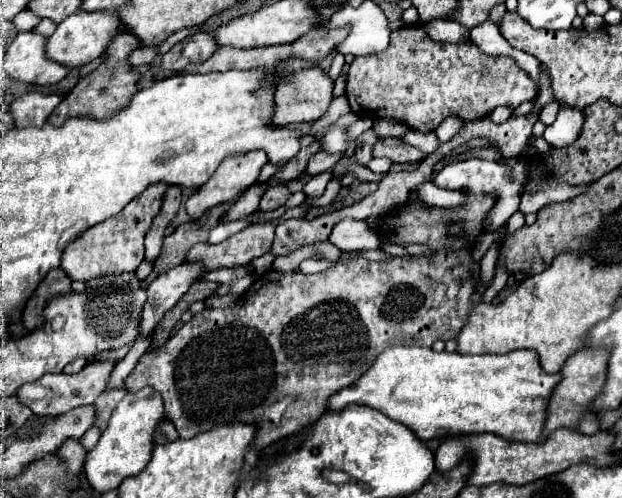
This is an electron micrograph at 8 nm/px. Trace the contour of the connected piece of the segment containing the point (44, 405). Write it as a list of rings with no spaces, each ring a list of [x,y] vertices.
[[[91,361],[77,375],[47,373],[47,375],[43,375],[41,379],[37,379],[33,383],[21,385],[17,389],[17,399],[21,401],[21,405],[29,407],[39,417],[57,417],[57,415],[63,415],[63,413],[67,413],[67,411],[71,411],[75,407],[93,405],[95,399],[103,393],[111,371],[113,371],[113,367],[109,367],[109,363],[93,363]]]

